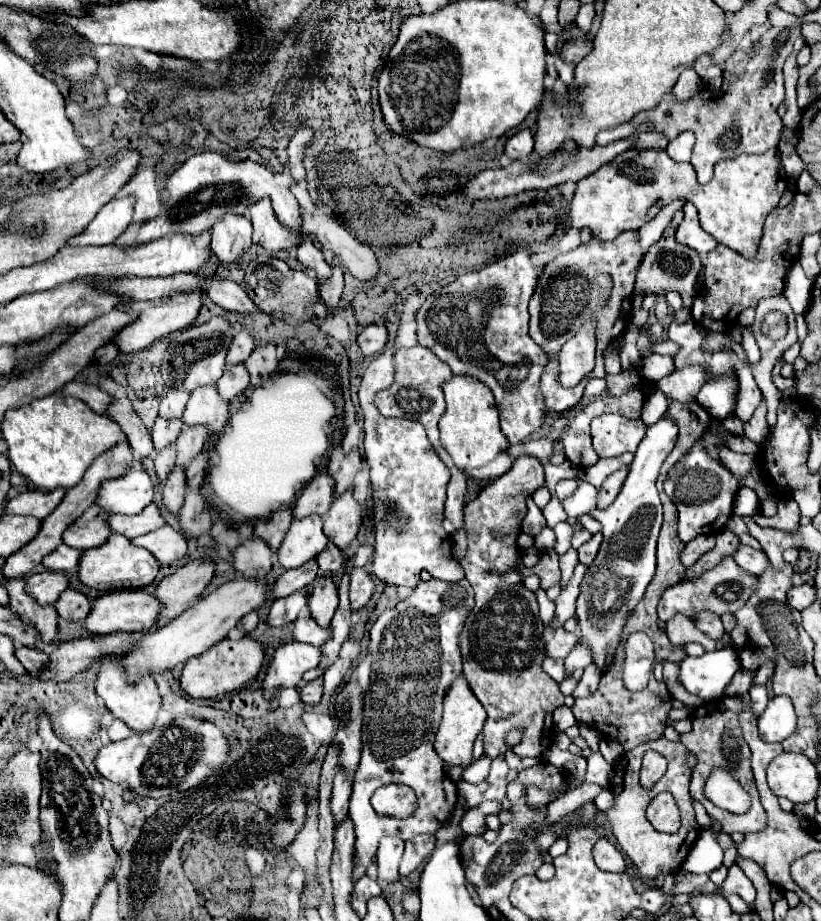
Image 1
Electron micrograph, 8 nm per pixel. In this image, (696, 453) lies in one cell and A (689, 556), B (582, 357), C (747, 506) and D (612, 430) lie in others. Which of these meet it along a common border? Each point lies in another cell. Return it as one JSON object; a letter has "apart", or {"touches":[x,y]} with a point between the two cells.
{"A":{"touches":[699,535]},"B":"apart","C":{"touches":[734,500]},"D":"apart"}

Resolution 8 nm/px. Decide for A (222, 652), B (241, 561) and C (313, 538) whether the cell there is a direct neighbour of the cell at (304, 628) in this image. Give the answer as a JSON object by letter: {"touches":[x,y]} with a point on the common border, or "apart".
{"A":"apart","B":"apart","C":"apart"}

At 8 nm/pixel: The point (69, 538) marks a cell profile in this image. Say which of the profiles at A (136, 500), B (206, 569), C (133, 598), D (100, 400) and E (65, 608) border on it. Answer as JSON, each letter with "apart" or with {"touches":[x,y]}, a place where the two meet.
{"A":{"touches":[101,508]},"B":"apart","C":"apart","D":"apart","E":"apart"}

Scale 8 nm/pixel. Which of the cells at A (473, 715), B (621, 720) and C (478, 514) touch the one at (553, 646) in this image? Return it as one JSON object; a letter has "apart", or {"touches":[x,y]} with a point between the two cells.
{"A":"apart","B":"apart","C":{"touches":[545,644]}}

